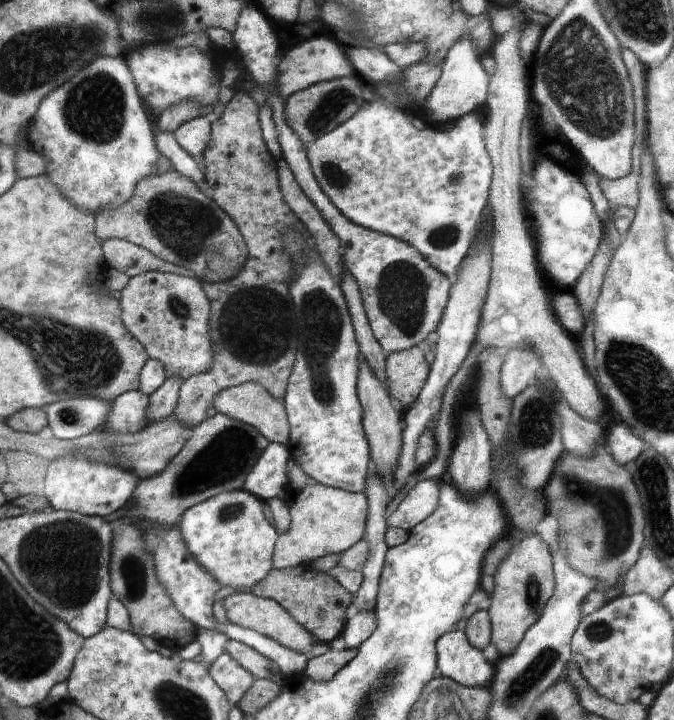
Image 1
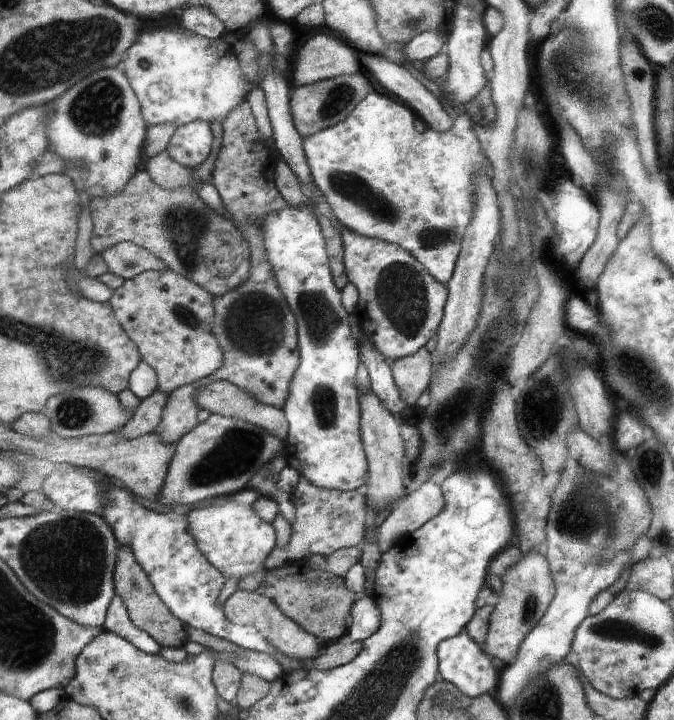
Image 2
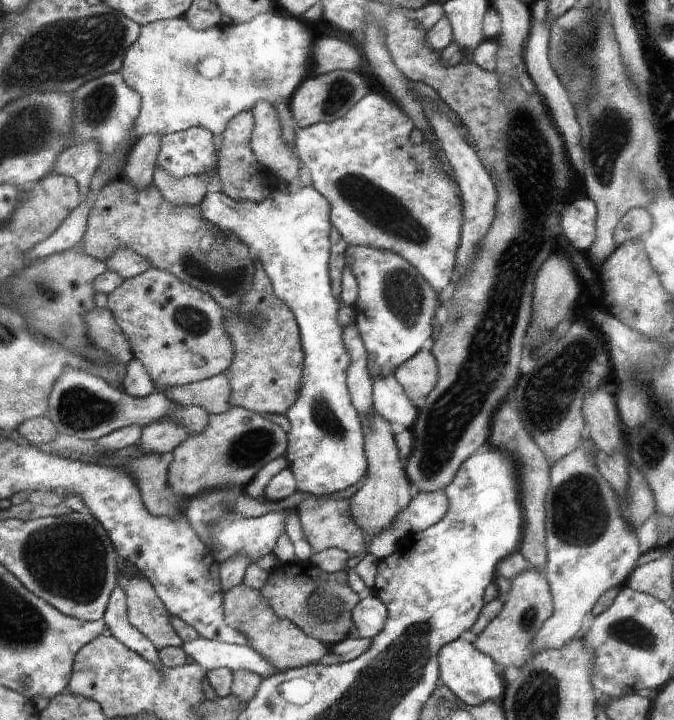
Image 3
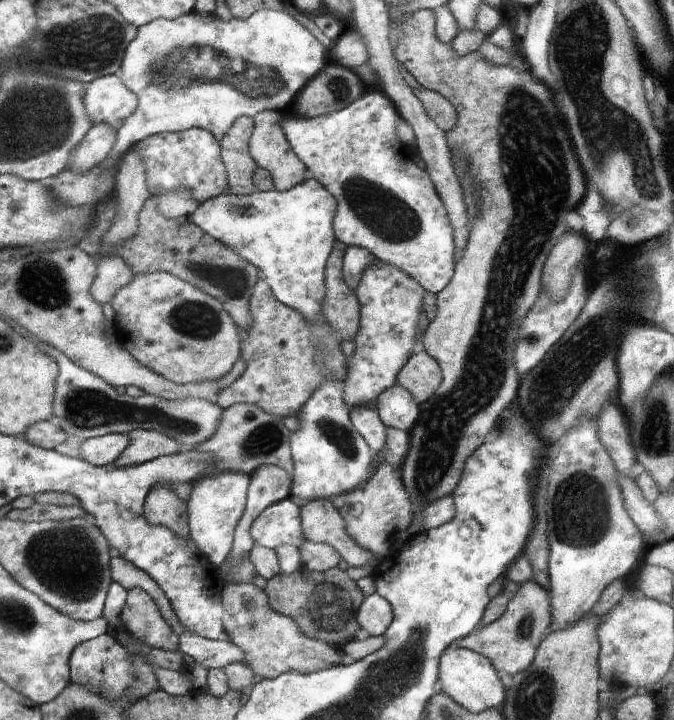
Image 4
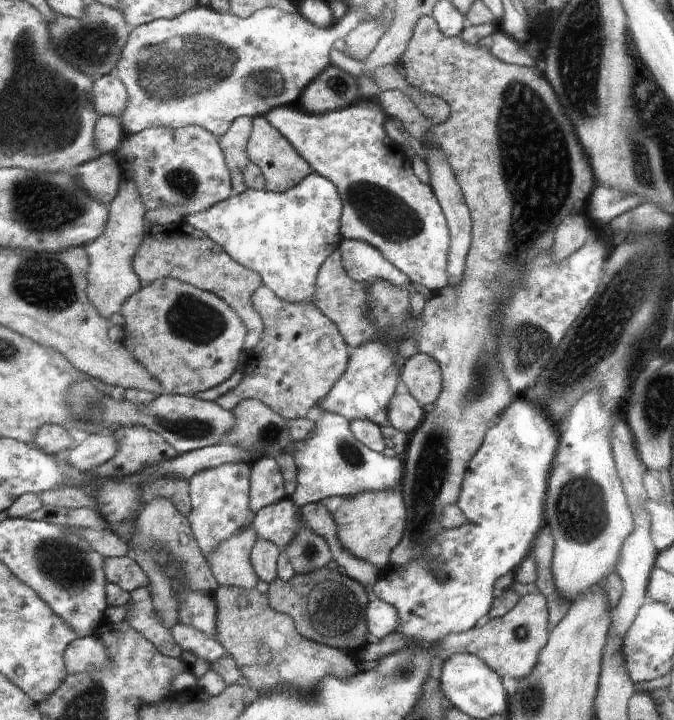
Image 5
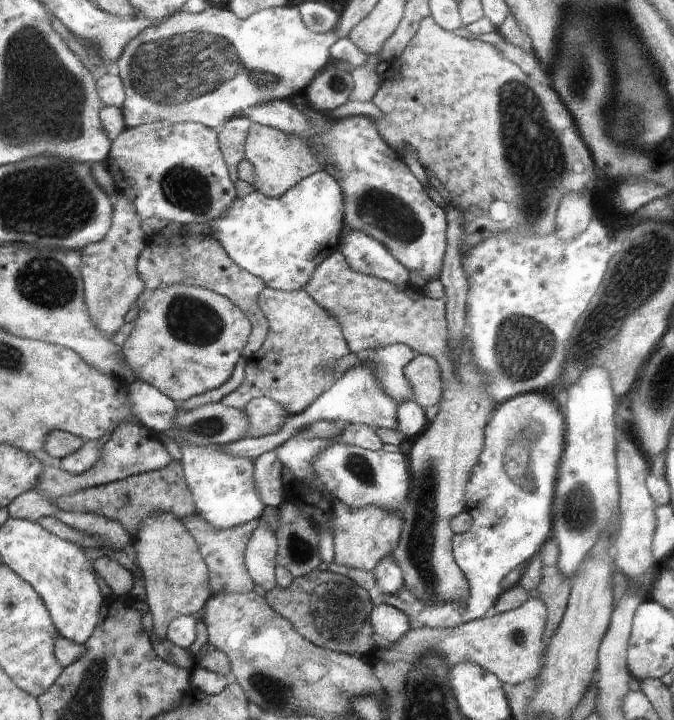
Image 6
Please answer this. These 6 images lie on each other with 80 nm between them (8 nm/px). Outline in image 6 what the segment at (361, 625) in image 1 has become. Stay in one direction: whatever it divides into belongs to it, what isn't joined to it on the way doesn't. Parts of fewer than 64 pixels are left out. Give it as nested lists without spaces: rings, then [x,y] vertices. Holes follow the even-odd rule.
[[[384,602],[375,605],[377,608],[371,614],[374,638],[378,640],[379,646],[395,643],[411,628],[407,616]]]

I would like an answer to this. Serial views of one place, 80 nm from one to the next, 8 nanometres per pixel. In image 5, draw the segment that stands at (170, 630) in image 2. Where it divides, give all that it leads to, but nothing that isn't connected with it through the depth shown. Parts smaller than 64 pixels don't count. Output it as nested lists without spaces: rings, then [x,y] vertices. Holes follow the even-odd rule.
[[[146,586],[129,594],[125,620],[128,620],[134,630],[138,630],[144,638],[149,639],[162,655],[170,658],[181,657],[181,646],[174,642],[173,634],[170,634],[171,628],[166,628],[160,622]]]

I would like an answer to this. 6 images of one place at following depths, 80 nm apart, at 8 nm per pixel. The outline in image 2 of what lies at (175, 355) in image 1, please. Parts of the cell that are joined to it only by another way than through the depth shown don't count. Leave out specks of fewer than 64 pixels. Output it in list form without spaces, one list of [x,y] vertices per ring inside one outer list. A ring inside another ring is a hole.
[[[170,269],[144,271],[134,278],[125,279],[117,289],[114,289],[108,302],[113,307],[118,322],[136,343],[142,360],[157,372],[158,389],[166,394],[177,388],[192,385],[197,380],[210,378],[211,374],[223,365],[223,350],[213,333],[213,322],[216,320],[213,295],[189,278]]]

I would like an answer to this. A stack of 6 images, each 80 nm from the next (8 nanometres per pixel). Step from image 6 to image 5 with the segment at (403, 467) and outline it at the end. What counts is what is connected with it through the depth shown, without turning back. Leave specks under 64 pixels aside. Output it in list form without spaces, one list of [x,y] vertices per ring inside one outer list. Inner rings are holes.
[[[317,405],[307,418],[314,422],[317,430],[312,430],[306,440],[296,441],[297,486],[291,500],[297,506],[302,508],[330,496],[354,498],[364,492],[378,494],[396,488],[394,484],[402,478],[402,460],[398,456],[386,456],[358,442],[350,430],[350,421],[340,414],[326,412]]]

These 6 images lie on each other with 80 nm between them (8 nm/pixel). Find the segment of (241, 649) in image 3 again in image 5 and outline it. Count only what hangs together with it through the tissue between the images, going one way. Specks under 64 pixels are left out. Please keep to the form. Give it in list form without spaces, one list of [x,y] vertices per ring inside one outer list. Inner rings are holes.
[[[178,622],[171,628],[170,634],[173,634],[174,642],[180,644],[182,651],[192,652],[208,663],[218,662],[229,656],[228,650],[220,642],[216,642],[214,637],[204,635],[198,628],[194,628],[190,624]]]

